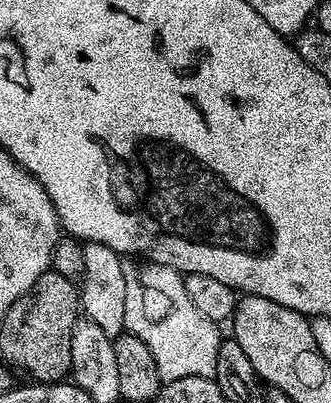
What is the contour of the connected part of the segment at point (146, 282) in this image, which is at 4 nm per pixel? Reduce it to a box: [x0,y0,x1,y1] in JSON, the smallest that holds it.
[123,257,223,383]

